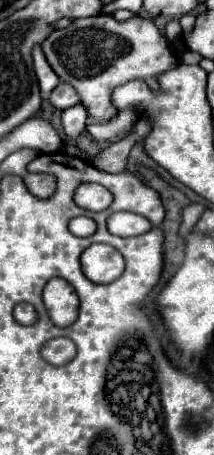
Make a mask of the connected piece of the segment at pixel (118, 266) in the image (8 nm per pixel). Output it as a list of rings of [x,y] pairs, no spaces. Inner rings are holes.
[[[92,244],[82,252],[82,272],[96,284],[108,284],[124,272],[124,258],[108,244]]]

